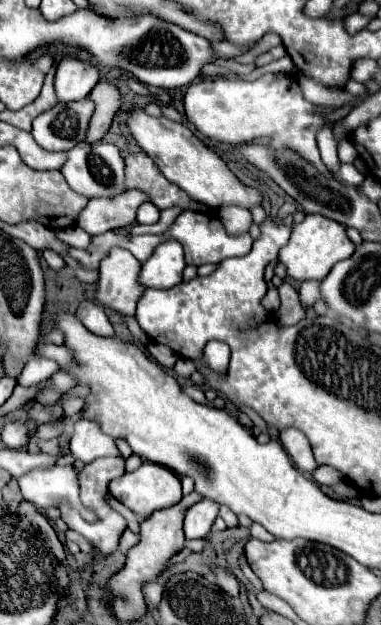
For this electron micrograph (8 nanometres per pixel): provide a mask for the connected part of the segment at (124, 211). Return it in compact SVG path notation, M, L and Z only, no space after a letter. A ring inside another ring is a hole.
M129 189L117 199L91 199L81 211L77 225L89 235L101 235L105 231L131 225L135 221L139 205L147 201L147 193L139 189Z

